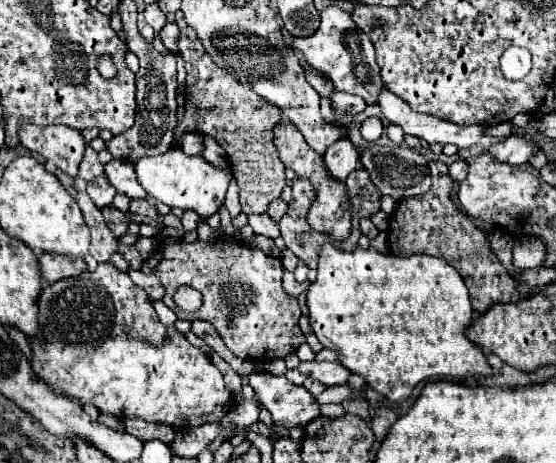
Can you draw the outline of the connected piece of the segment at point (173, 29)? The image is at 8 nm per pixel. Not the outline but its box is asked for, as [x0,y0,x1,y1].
[159,22,180,57]

